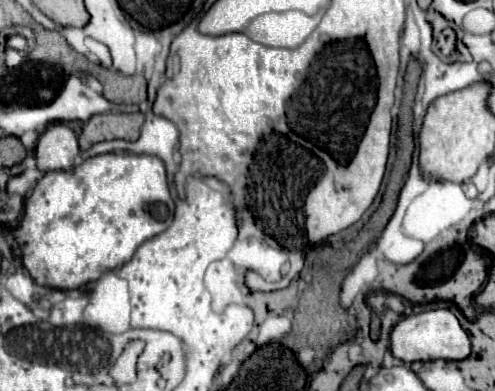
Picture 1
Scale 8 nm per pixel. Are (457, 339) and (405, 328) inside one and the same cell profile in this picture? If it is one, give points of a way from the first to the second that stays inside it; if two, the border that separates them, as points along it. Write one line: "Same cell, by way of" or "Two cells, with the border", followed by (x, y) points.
Same cell, by way of (456, 335), (410, 337)

